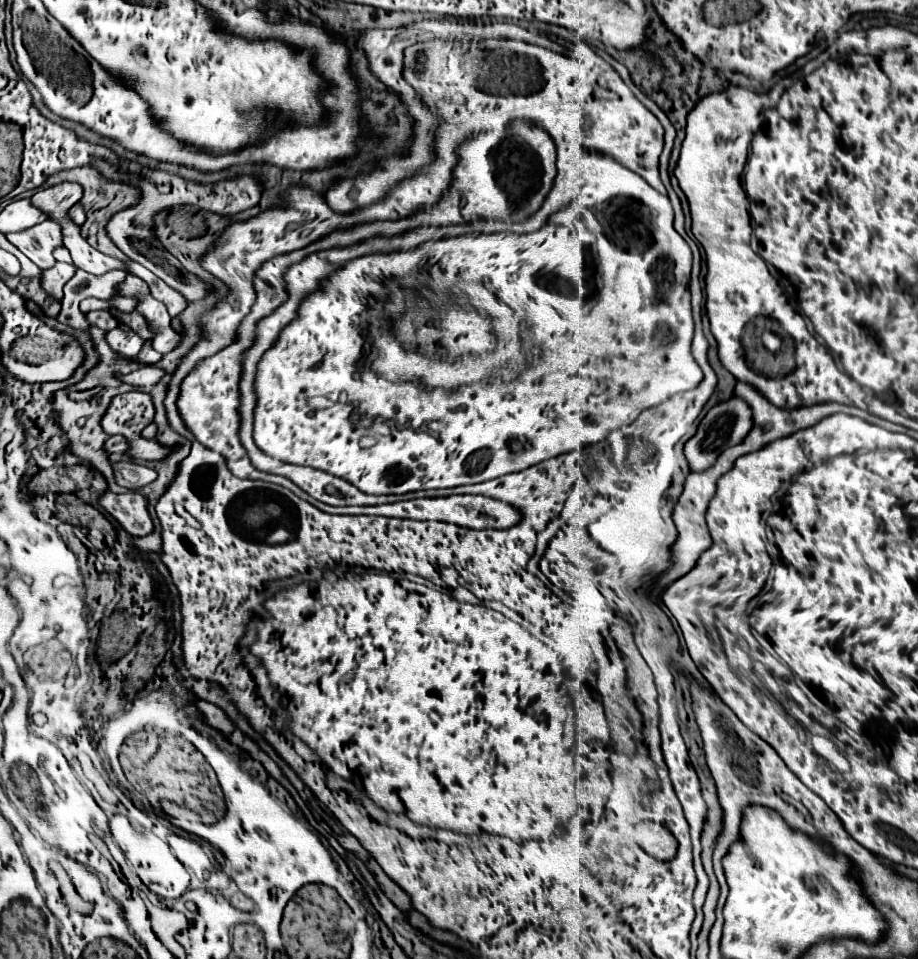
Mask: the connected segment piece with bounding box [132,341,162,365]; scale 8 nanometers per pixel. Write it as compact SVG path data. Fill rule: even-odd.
M146 341L144 343L144 347L142 347L142 351L132 359L132 361L136 361L136 363L144 363L144 365L154 365L156 361L160 361L160 353L156 353L154 349L150 349L150 341Z

